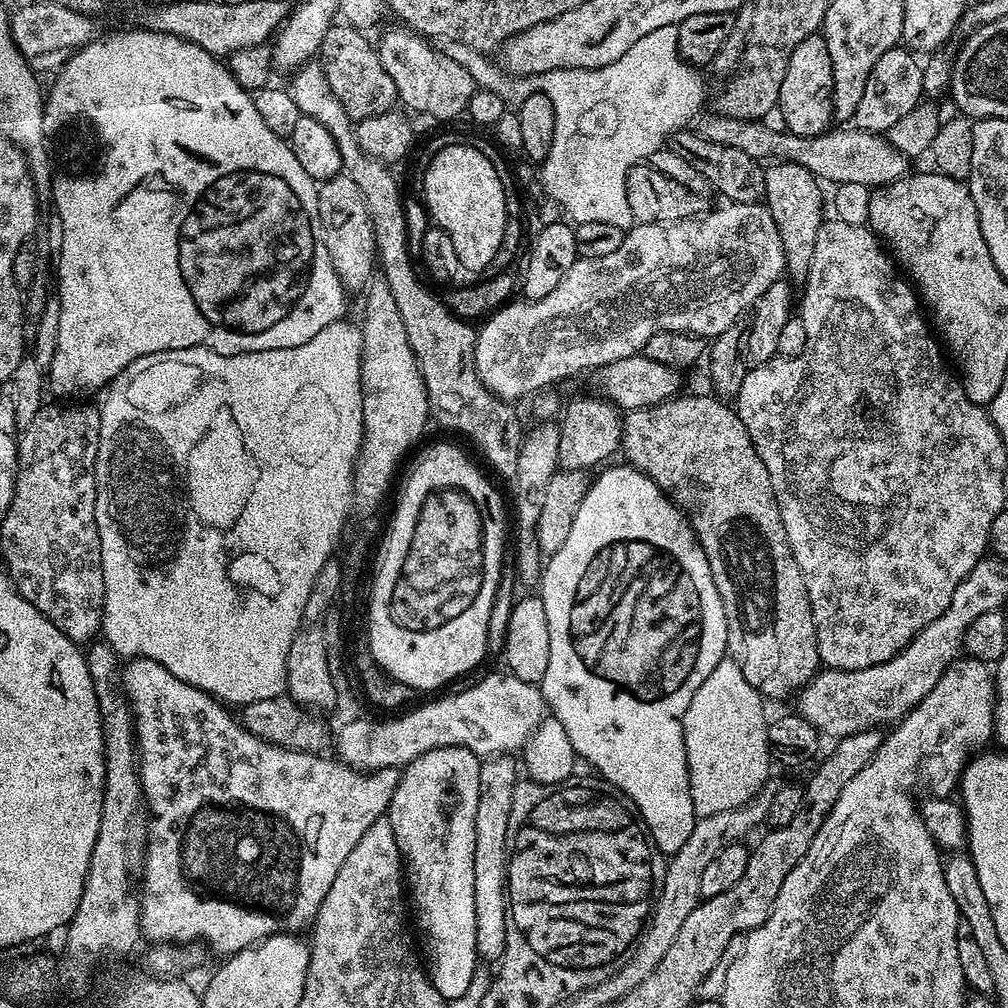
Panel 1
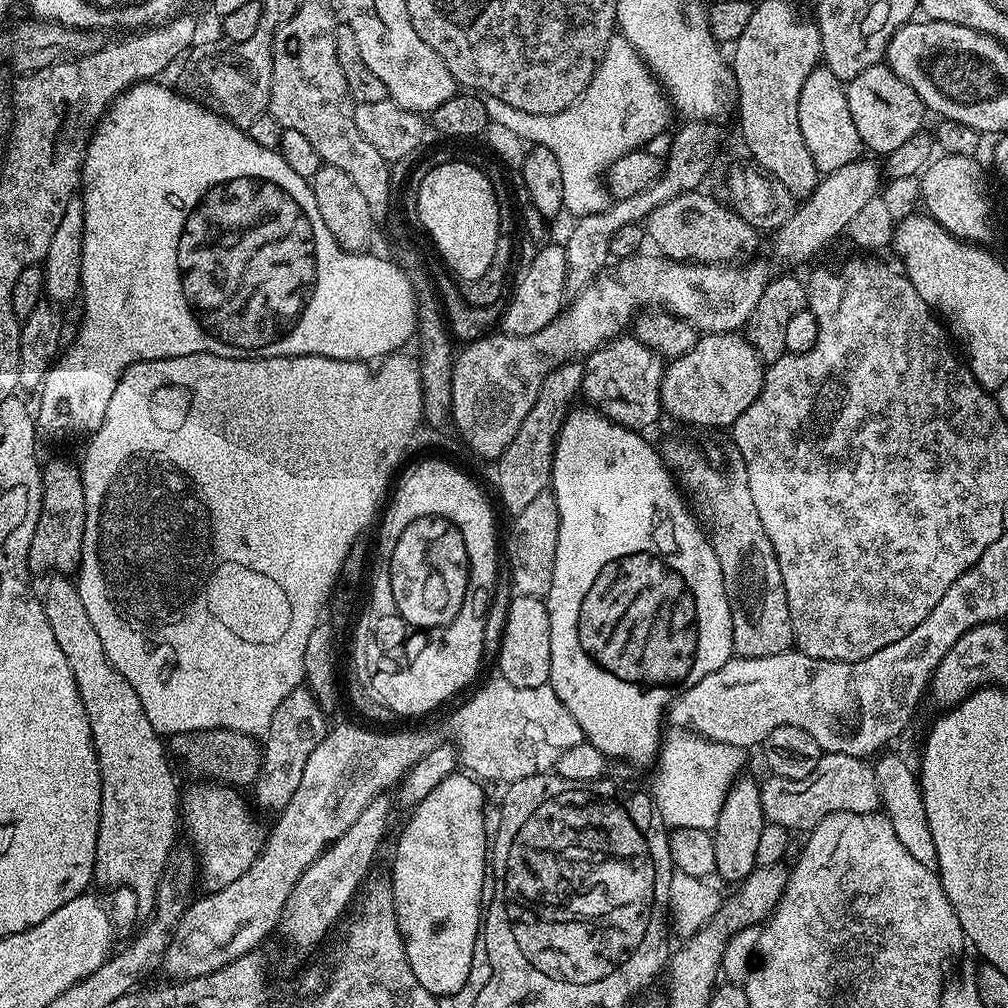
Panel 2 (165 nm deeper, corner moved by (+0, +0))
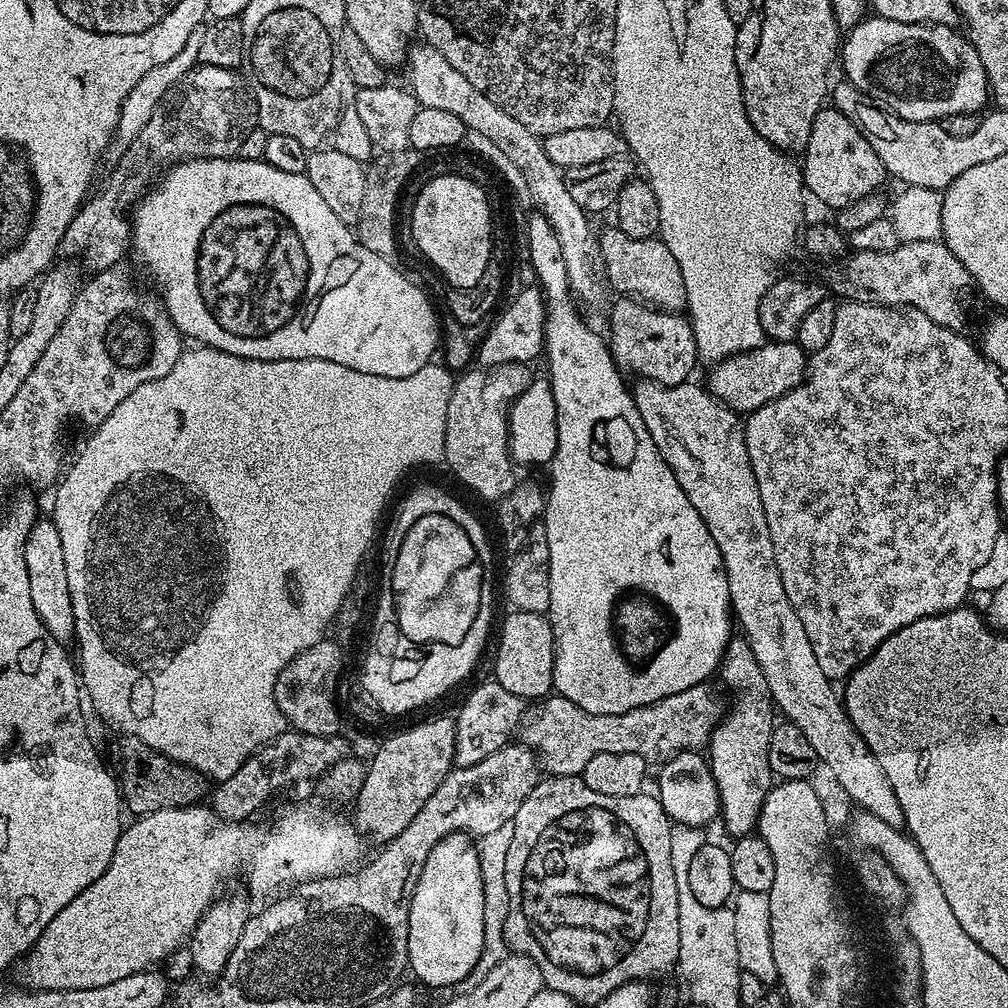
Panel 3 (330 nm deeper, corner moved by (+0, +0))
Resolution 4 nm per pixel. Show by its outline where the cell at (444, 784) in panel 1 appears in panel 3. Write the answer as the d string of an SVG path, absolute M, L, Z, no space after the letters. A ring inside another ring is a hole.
M457 830L449 832L447 836L443 836L437 842L434 850L430 850L426 862L420 867L418 878L410 889L408 898L408 968L422 983L429 984L432 988L444 988L444 990L448 990L451 989L452 985L462 982L466 978L466 974L470 974L470 970L474 970L474 966L478 962L478 954L482 954L482 950L484 949L484 923L482 922L484 883L482 882L482 866L480 865L476 846L477 841L467 831Z

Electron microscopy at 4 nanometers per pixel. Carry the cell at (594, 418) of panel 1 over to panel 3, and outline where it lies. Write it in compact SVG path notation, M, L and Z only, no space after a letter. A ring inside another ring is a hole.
M616 298L608 316L608 332L617 368L641 372L644 380L654 380L657 384L682 384L698 368L696 339L687 315L662 312L635 298Z

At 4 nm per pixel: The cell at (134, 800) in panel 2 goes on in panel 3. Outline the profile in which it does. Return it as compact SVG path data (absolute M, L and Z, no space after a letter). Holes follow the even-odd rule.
M51 518L37 519L26 538L26 574L30 578L30 599L42 626L60 644L71 645L76 635L74 602L70 598L70 578L66 578L66 558L62 558L62 534L58 534Z

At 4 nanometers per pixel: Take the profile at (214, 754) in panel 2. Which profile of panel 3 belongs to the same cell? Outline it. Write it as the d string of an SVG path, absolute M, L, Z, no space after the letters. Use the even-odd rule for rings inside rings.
M120 734L117 737L112 744L113 761L111 760L111 763L114 765L114 775L120 785L123 807L127 811L129 808L133 812L131 814L133 817L149 816L152 812L163 808L191 808L199 805L203 801L200 800L203 796L205 799L209 795L210 784L202 773L196 772L168 756L163 756L158 750L146 746L146 742L142 742L142 738L131 734Z

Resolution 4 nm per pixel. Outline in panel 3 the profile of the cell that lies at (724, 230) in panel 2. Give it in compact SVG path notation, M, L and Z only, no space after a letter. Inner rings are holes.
M940 240L901 242L889 252L856 252L849 255L843 264L844 268L838 269L832 280L837 297L861 300L863 304L885 304L891 308L917 308L930 318L930 322L938 322L938 326L946 326L954 332L960 332L968 320L968 288L973 287L972 276Z

